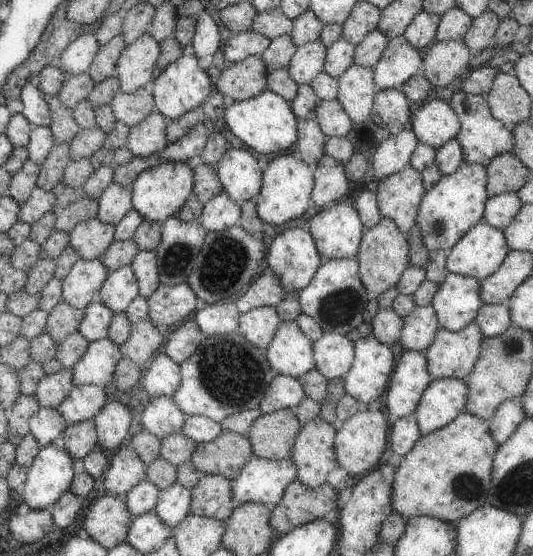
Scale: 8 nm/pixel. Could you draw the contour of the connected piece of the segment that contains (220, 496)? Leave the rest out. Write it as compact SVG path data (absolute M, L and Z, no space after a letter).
M205 474L189 492L189 515L224 521L237 506L231 498L228 480L221 475Z

